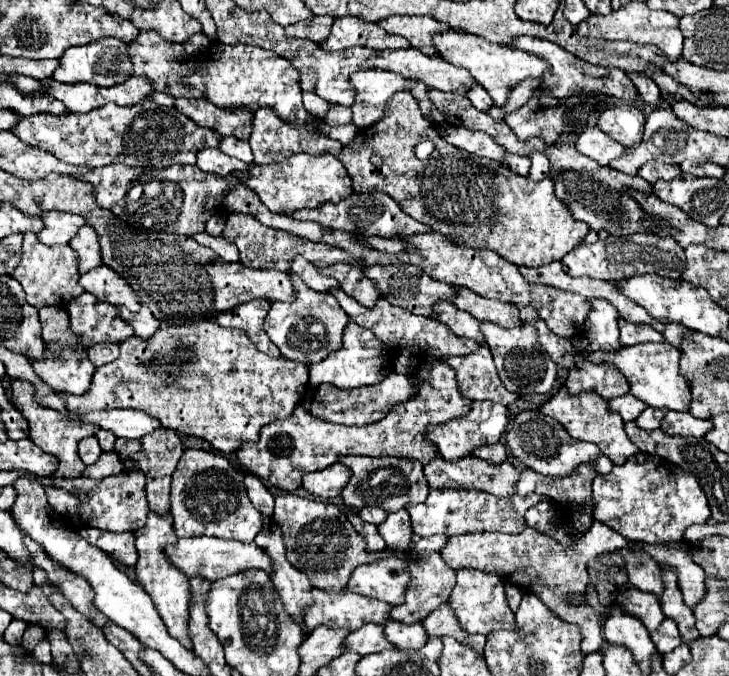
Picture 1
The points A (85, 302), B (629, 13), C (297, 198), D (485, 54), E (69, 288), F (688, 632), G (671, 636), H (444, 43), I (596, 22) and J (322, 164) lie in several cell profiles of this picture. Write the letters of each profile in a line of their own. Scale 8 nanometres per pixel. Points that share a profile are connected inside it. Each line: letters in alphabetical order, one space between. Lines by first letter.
A
B I
C J
D H
E
F
G

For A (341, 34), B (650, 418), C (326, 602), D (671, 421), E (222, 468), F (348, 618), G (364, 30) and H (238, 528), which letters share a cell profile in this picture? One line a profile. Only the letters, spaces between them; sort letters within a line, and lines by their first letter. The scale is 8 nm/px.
A G
B
C F
D
E H

